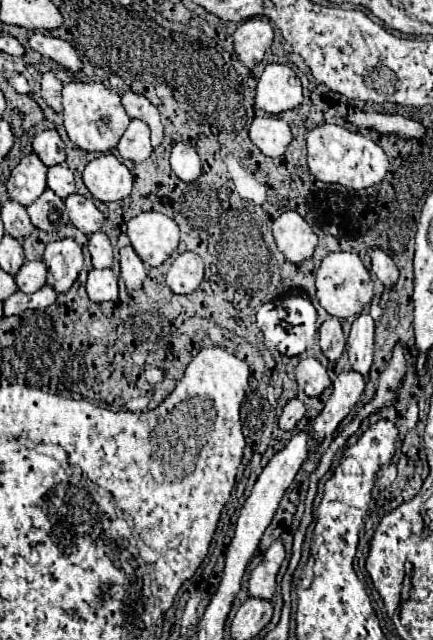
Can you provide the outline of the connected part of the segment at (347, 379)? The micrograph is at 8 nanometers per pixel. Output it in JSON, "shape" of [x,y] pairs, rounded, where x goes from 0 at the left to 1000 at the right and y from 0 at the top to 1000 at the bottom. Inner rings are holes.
{"shape":[[[788,580],[769,595],[769,614],[751,630],[746,642],[732,648],[723,664],[723,683],[746,689],[751,683],[769,680],[778,664],[811,645],[820,630],[829,627],[843,605],[843,589],[824,580]]]}

